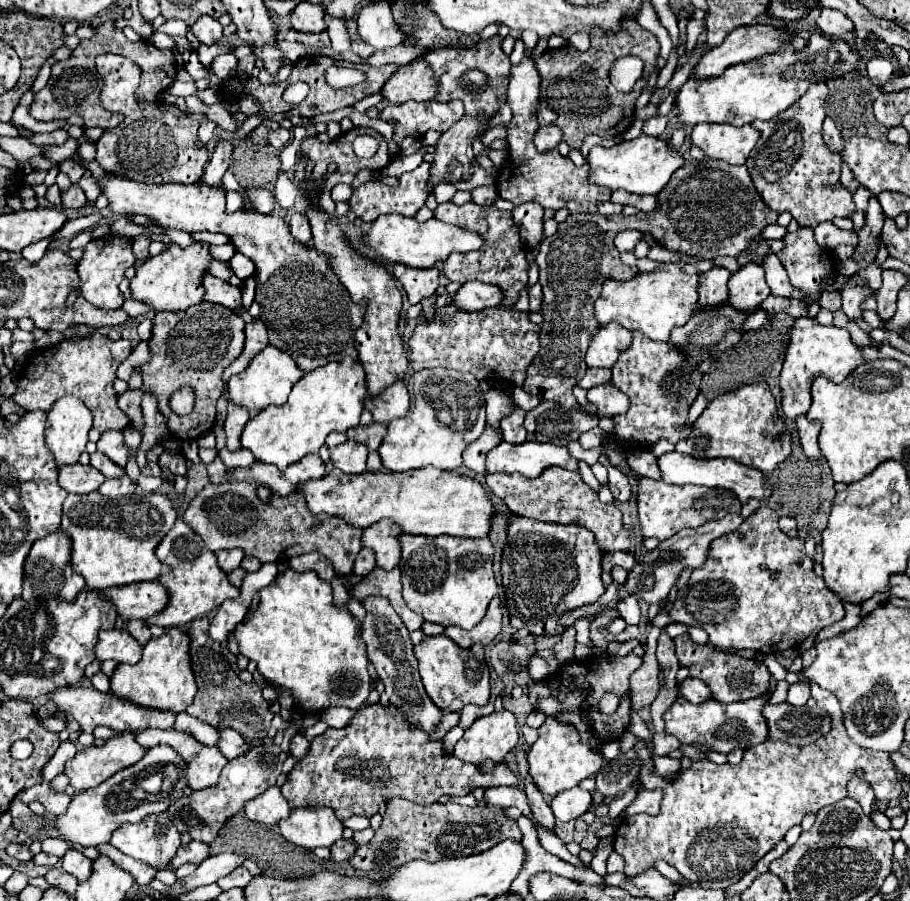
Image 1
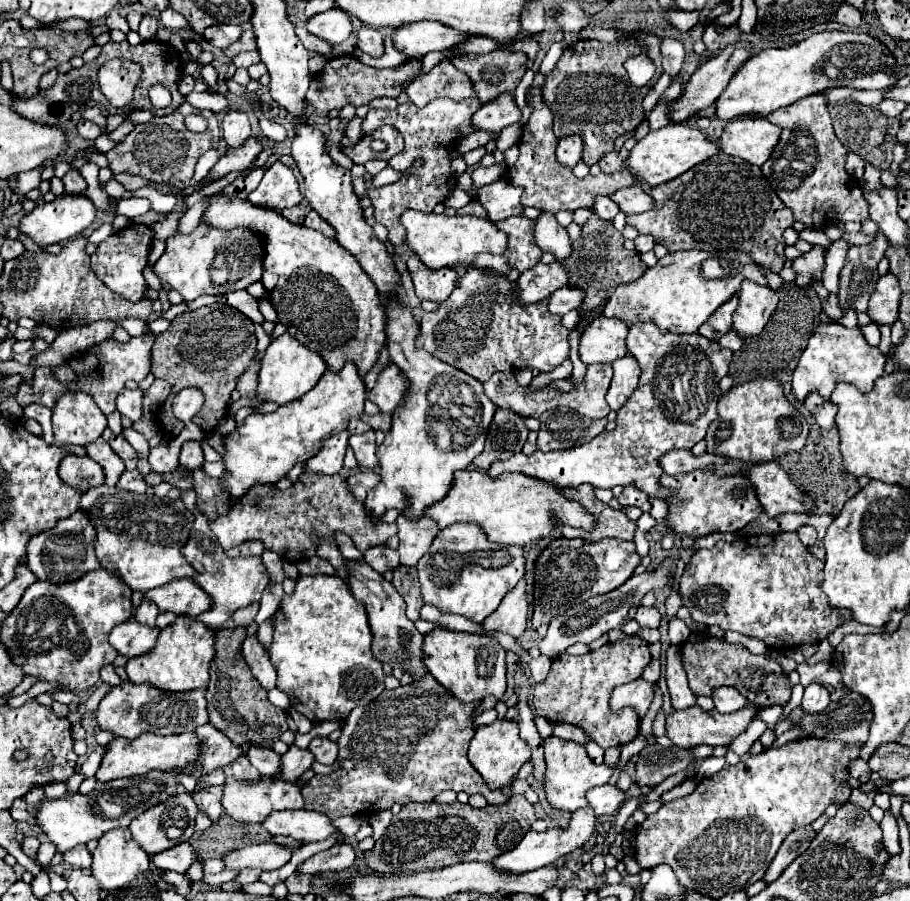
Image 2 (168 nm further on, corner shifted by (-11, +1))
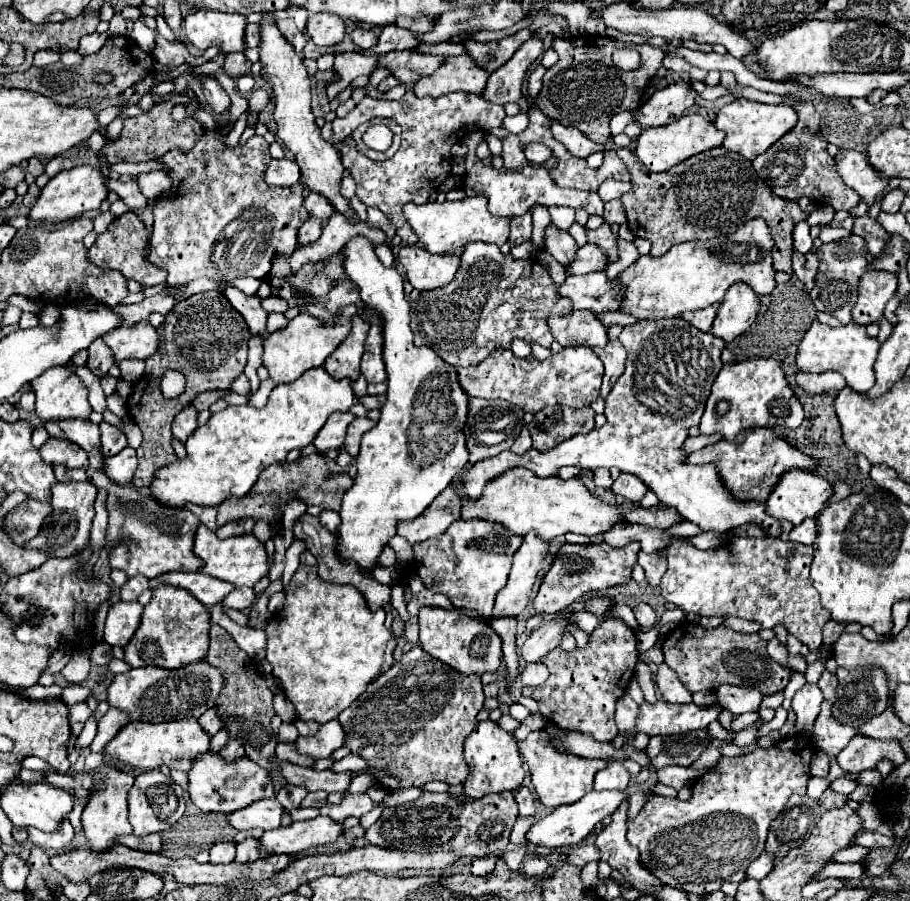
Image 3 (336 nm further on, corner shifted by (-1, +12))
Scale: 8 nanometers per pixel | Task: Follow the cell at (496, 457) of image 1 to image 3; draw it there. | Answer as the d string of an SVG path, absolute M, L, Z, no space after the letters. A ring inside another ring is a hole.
M681 317L639 321L625 327L619 341L627 351L627 369L605 399L607 423L601 429L593 429L587 435L575 435L545 453L535 449L525 455L503 451L487 461L475 463L461 477L463 495L469 501L483 497L487 481L513 467L531 469L537 477L551 477L563 465L577 465L583 469L617 467L625 473L637 475L657 493L663 505L675 507L681 517L699 525L703 531L727 533L749 523L759 525L769 537L779 537L781 525L777 519L767 515L765 503L741 503L735 499L723 485L715 465L685 463L687 453L683 453L683 441L687 439L689 427L699 425L701 421L711 385L723 367L719 357L725 343L711 333L703 333L693 325L687 325ZM639 401L653 401L653 411Z

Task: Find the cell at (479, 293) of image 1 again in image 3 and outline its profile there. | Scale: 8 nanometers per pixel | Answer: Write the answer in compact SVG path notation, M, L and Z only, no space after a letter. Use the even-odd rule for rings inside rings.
M587 243L585 247L581 247L575 255L575 261L567 267L567 273L573 275L587 275L593 271L605 271L609 265L607 261L607 253L603 253L597 245Z

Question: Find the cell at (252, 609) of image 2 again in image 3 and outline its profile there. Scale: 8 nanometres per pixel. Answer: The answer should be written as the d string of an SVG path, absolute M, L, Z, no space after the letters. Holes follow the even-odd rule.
M243 587L243 589L233 589L233 591L223 599L223 605L233 607L233 609L237 609L237 611L247 611L247 609L253 605L255 599L257 599L257 597L255 597L253 589L251 589L251 587Z

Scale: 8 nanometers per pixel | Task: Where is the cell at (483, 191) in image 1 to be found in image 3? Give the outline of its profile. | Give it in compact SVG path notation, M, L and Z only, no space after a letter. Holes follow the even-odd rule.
M473 131L467 135L465 143L468 147L468 153L465 158L465 177L463 177L463 191L467 195L485 195L489 199L489 209L495 215L501 217L515 217L531 211L535 205L541 207L553 207L553 205L569 205L575 209L583 209L589 215L603 215L603 201L595 191L577 191L577 189L563 189L555 185L551 179L549 171L545 167L523 167L523 169L493 169L485 167L475 154L478 144L484 136L483 131Z

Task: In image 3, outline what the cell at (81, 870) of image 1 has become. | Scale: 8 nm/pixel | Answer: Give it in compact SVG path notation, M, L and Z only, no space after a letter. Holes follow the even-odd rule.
M63 821L63 825L59 825L59 829L55 833L45 833L39 831L35 827L27 829L29 831L29 843L39 845L43 849L53 849L53 851L63 851L65 847L69 847L71 839L73 839L73 827L69 821Z

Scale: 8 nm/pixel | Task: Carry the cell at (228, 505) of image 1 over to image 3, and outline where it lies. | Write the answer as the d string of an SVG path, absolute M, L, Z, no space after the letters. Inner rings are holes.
M319 453L299 457L297 461L287 463L287 465L285 463L273 465L269 471L263 471L259 481L255 483L255 489L251 489L251 493L247 493L247 497L243 497L243 499L229 497L227 501L223 501L223 505L217 507L217 511L219 511L217 525L221 527L229 521L237 521L237 519L245 519L245 517L253 517L255 521L265 519L271 523L277 509L285 507L293 499L301 499L307 505L323 505L325 509L339 511L341 509L341 497L353 485L353 479L345 473L339 473L333 477L327 477L327 473L329 473L329 467L325 463L325 457Z

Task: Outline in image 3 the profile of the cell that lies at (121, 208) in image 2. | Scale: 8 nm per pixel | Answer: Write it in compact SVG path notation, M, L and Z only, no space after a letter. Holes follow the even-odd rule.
M149 171L149 173L141 173L137 177L137 183L143 195L147 199L157 199L163 191L171 189L171 179L165 177L165 173L161 171Z

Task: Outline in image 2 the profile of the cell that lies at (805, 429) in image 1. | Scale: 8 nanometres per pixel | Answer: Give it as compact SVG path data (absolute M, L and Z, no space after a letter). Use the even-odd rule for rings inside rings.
M811 394L811 396L807 396L807 400L803 404L813 414L813 418L817 420L817 424L821 428L831 428L835 424L837 408L829 400L823 400L819 394Z

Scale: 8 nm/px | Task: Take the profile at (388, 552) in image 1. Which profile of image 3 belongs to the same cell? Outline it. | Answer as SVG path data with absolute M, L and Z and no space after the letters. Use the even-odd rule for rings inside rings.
M447 487L417 519L401 521L397 525L397 535L405 537L411 545L439 537L453 521L459 519L461 497Z

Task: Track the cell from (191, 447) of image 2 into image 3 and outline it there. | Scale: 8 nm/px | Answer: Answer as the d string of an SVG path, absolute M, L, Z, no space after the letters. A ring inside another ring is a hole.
M189 405L187 409L179 411L173 421L173 437L177 437L181 443L187 441L187 437L197 429L197 409Z

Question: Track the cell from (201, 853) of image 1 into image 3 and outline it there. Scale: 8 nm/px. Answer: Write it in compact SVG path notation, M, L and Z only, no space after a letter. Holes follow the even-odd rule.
M155 833L155 835L143 835L143 837L123 835L123 837L119 837L117 843L127 845L127 847L137 849L137 851L149 851L149 853L159 853L159 849L161 849L161 837L159 837L159 833Z

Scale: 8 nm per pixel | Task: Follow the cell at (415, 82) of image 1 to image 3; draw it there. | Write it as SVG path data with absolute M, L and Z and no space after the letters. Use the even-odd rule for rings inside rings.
M461 55L461 57L449 57L431 77L423 77L421 81L417 81L413 91L419 97L425 95L441 97L453 91L483 95L487 79L489 73L485 69L479 69L475 61L471 61L471 57Z

